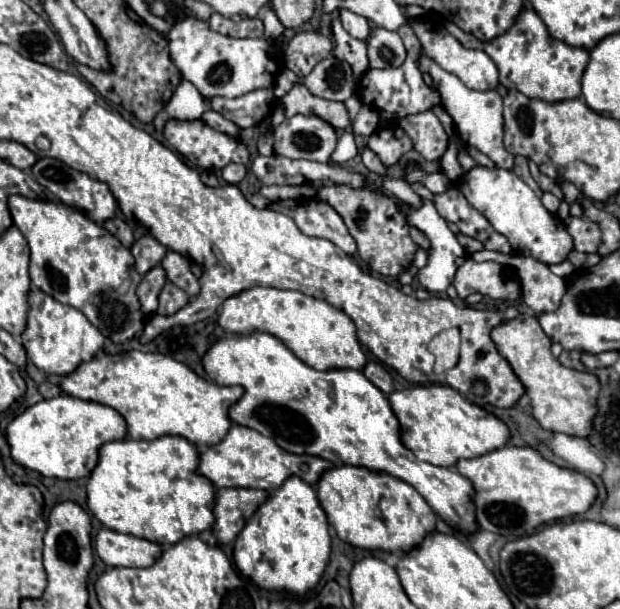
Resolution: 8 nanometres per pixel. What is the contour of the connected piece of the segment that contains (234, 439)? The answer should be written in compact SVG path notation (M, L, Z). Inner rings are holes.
M233 425L227 433L227 437L209 447L201 453L199 473L205 475L217 489L219 487L251 487L251 489L265 489L265 491L277 491L287 477L297 475L309 485L317 485L323 471L331 469L333 463L321 457L313 455L293 455L283 451L271 437L261 435L255 429Z

